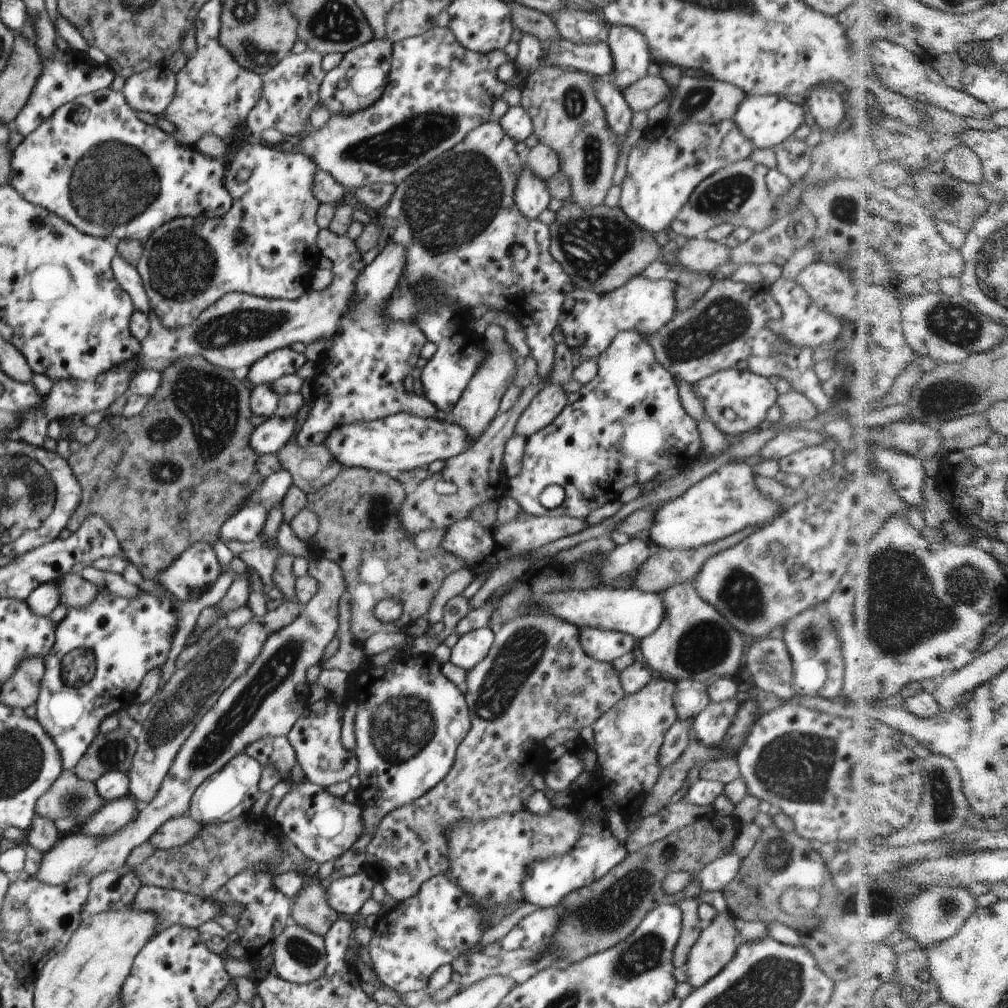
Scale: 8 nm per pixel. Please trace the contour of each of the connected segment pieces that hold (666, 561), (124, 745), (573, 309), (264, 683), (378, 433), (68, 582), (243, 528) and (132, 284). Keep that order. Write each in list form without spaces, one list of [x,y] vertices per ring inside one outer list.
[[[760,525],[747,527],[731,536],[710,543],[708,546],[701,548],[692,548],[688,550],[681,550],[680,548],[671,550],[666,549],[662,552],[656,553],[650,556],[648,560],[640,566],[640,570],[636,572],[636,576],[634,576],[634,580],[632,580],[631,588],[643,592],[660,593],[662,590],[666,590],[668,586],[682,584],[682,582],[693,582],[696,579],[696,576],[698,576],[702,564],[704,564],[710,556],[714,556],[714,554],[718,554],[718,552],[722,552],[722,550],[738,544],[740,541],[744,540],[744,538],[750,536],[750,534],[756,532],[756,530],[761,529],[759,527]]]
[[[120,726],[108,734],[99,732],[75,767],[76,776],[95,783],[106,772],[120,770],[128,774],[138,750],[136,739],[135,732]]]
[[[640,275],[606,294],[575,288],[566,296],[557,324],[564,334],[563,344],[567,344],[573,352],[582,354],[585,359],[596,361],[622,332],[636,331],[645,336],[654,334],[670,323],[676,314],[676,288],[677,284],[670,280],[648,280]]]
[[[311,558],[308,575],[318,582],[318,592],[302,607],[302,612],[286,628],[268,635],[260,654],[250,664],[250,668],[234,680],[218,698],[202,720],[196,724],[194,732],[182,747],[164,778],[154,800],[143,804],[140,814],[124,828],[112,836],[86,836],[79,830],[60,837],[50,852],[38,866],[34,878],[44,884],[60,885],[74,877],[85,877],[89,881],[104,872],[120,872],[127,866],[130,852],[146,843],[152,834],[166,820],[189,813],[190,800],[208,779],[246,748],[266,736],[287,736],[308,706],[309,687],[306,671],[308,667],[320,665],[326,646],[337,636],[339,600],[346,595],[346,582],[342,570],[336,562],[326,558]]]
[[[414,414],[389,415],[372,421],[357,421],[332,430],[324,446],[344,468],[363,467],[395,475],[416,468],[428,468],[436,460],[449,460],[466,452],[474,440],[452,420],[419,418]]]
[[[64,574],[58,579],[58,592],[60,592],[60,602],[67,608],[86,608],[90,602],[96,600],[96,596],[102,590],[88,580],[84,580],[79,574]]]
[[[283,469],[263,478],[246,504],[242,504],[242,508],[220,528],[221,541],[240,541],[248,546],[256,544],[268,520],[268,512],[276,506],[282,508],[283,499],[292,484],[291,474]]]
[[[119,255],[114,256],[111,266],[116,281],[125,292],[128,292],[134,309],[140,310],[140,312],[144,312],[148,316],[150,314],[150,310],[148,310],[150,302],[144,291],[144,286],[136,266],[127,262]]]

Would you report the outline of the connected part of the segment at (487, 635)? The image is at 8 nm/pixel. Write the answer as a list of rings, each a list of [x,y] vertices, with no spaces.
[[[481,627],[460,637],[452,648],[450,662],[465,671],[471,670],[484,660],[495,640],[495,630]]]

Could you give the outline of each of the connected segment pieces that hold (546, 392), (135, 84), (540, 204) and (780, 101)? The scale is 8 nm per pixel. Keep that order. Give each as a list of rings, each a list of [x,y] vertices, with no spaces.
[[[548,384],[522,412],[515,427],[514,436],[525,441],[552,424],[558,414],[567,406],[567,393],[561,384]]]
[[[154,66],[144,72],[134,73],[121,92],[132,110],[152,115],[166,112],[174,98],[176,76],[165,66]]]
[[[524,167],[522,174],[518,174],[514,190],[514,202],[522,216],[529,221],[536,221],[543,211],[550,208],[551,198],[546,181],[534,178],[530,170]]]
[[[774,94],[745,95],[732,120],[736,128],[740,128],[740,132],[752,142],[752,146],[756,149],[773,149],[795,134],[800,125],[810,121],[805,105],[790,102],[785,97]]]

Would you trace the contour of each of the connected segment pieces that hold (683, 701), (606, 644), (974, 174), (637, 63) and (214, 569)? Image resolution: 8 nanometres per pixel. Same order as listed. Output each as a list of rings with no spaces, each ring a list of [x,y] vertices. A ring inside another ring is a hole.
[[[682,680],[675,684],[674,707],[680,720],[693,720],[708,704],[708,686],[698,680]]]
[[[588,626],[579,631],[582,649],[596,661],[613,663],[616,658],[633,651],[635,639],[624,632]]]
[[[962,145],[956,146],[946,154],[945,172],[954,178],[964,180],[982,186],[985,178],[985,170],[982,158],[976,153],[974,148]]]
[[[614,26],[601,35],[614,58],[614,70],[609,80],[616,88],[622,91],[648,75],[652,59],[644,34],[630,26]]]
[[[197,541],[186,552],[182,552],[168,568],[158,572],[157,582],[185,602],[198,600],[214,586],[221,574],[221,565],[212,545]]]

